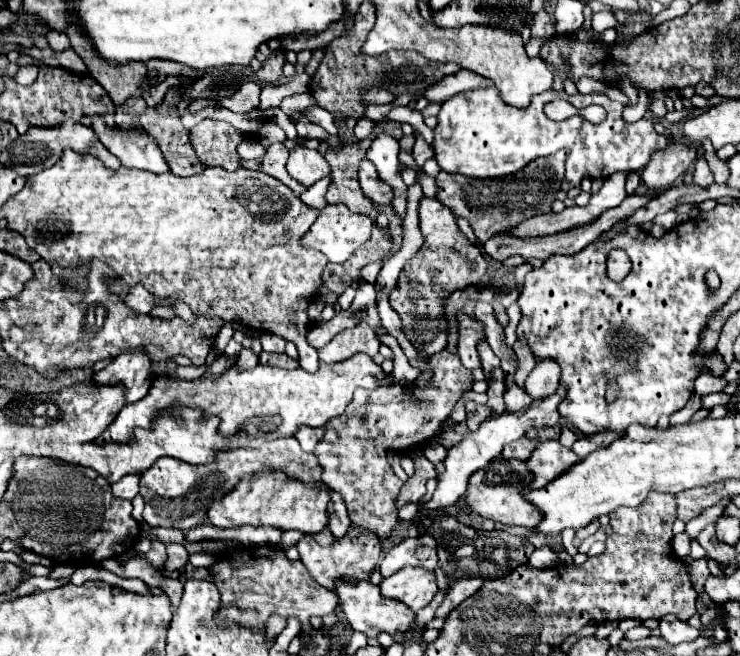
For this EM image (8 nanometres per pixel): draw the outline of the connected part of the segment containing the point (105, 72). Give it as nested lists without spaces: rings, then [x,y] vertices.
[[[78,32],[70,36],[70,42],[74,52],[88,66],[88,74],[98,84],[102,84],[102,88],[108,92],[116,108],[122,108],[132,96],[142,98],[144,92],[150,90],[144,64],[126,64],[126,68],[110,68],[110,64],[98,60],[98,56],[94,56],[94,52],[90,52],[86,44],[82,44],[82,36],[78,36]]]

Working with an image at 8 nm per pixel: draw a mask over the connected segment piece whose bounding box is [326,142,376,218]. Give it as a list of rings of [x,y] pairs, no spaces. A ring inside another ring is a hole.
[[[346,142],[340,152],[326,152],[326,160],[332,168],[332,180],[326,194],[328,204],[346,204],[352,212],[364,212],[376,218],[374,204],[358,186],[358,162],[366,160],[366,142]]]

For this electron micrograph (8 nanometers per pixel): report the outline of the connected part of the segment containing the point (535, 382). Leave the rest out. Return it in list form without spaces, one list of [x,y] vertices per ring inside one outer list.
[[[542,360],[526,378],[524,388],[534,400],[544,400],[558,390],[558,376],[558,364],[554,364],[554,360]]]

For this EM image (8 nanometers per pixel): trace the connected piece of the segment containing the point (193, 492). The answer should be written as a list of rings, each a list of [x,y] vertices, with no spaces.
[[[294,436],[286,440],[276,440],[274,444],[262,444],[256,448],[238,448],[226,454],[218,454],[214,462],[204,464],[200,468],[198,466],[194,468],[194,464],[186,464],[182,460],[162,458],[140,476],[140,496],[144,498],[146,504],[144,520],[152,528],[164,526],[164,528],[178,528],[188,532],[206,522],[206,512],[210,504],[226,496],[228,492],[232,492],[234,486],[242,480],[242,476],[264,472],[264,470],[284,472],[286,476],[310,488],[318,488],[318,490],[328,488],[322,482],[324,468],[320,466],[314,454],[308,454],[298,446],[298,440]]]

